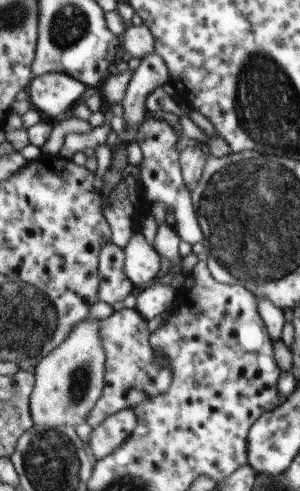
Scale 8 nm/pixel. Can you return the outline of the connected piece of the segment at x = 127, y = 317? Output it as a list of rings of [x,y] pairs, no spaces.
[[[134,307],[114,311],[109,317],[99,321],[102,348],[106,355],[105,382],[102,396],[86,420],[92,428],[102,426],[104,420],[115,415],[118,410],[133,409],[145,400],[163,395],[174,380],[169,366],[164,368],[164,364],[156,360],[154,349],[148,344],[150,332],[146,330],[144,316],[138,309]]]

